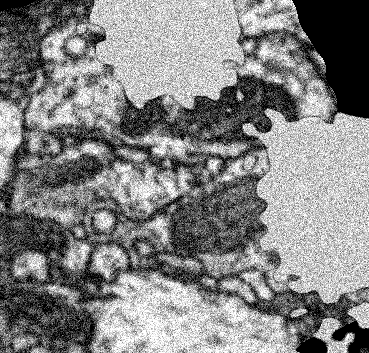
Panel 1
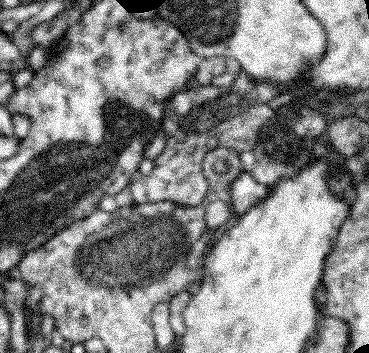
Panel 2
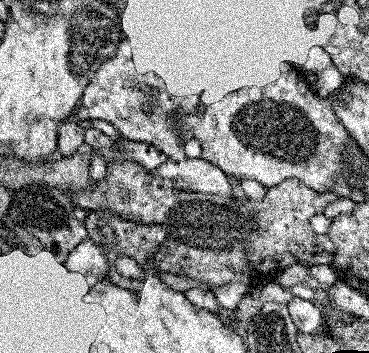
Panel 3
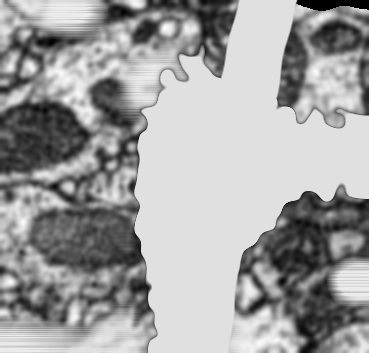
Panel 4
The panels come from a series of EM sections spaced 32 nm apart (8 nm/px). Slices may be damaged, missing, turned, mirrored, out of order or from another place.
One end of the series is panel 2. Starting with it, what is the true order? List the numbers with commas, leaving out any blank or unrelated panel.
2, 1, 4, 3

